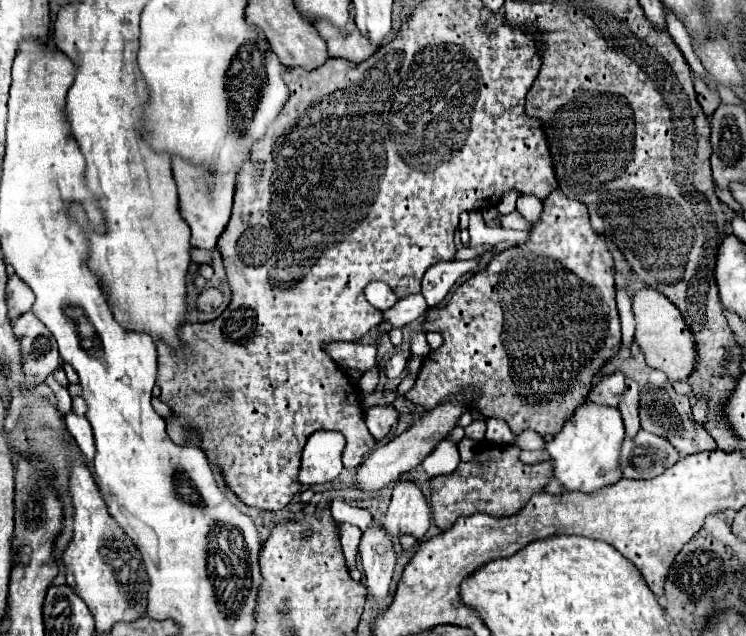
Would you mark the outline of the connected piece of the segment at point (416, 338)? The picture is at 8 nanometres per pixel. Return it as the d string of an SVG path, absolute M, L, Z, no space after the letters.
M414 332L410 336L410 348L412 348L414 356L426 356L430 352L428 344L426 344L426 334L424 332Z

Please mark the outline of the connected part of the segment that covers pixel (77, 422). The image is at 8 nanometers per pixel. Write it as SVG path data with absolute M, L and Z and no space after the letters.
M72 410L64 416L64 422L66 422L66 428L68 432L74 436L76 444L80 446L80 450L84 452L84 456L88 460L94 458L94 452L96 452L96 446L94 446L94 440L92 440L92 426L88 424L88 420L84 416L76 416Z

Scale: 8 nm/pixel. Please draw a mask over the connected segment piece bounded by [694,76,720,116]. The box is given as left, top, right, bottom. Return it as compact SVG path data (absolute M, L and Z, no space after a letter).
M694 76L694 90L696 90L698 102L700 102L704 114L710 116L710 114L718 108L718 104L720 104L720 96L718 96L718 92L710 90L710 88L704 84L704 80L700 80L698 76Z

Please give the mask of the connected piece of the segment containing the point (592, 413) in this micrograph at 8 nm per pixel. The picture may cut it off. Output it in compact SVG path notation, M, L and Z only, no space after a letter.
M584 402L570 416L568 424L564 424L562 432L556 434L552 442L546 442L544 448L554 460L554 478L558 478L566 490L594 492L622 478L622 470L618 464L622 440L624 424L620 410L606 404Z

